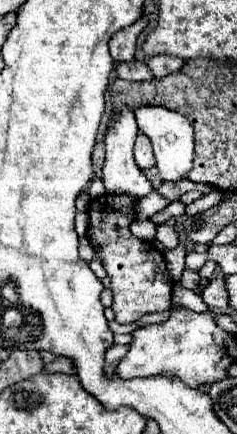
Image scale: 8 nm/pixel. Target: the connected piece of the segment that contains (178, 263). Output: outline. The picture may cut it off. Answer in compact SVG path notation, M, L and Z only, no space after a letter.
M178 245L176 249L170 249L164 253L164 259L168 263L168 271L172 275L172 279L178 283L180 281L180 275L184 271L184 257L186 257L186 249L184 245Z

